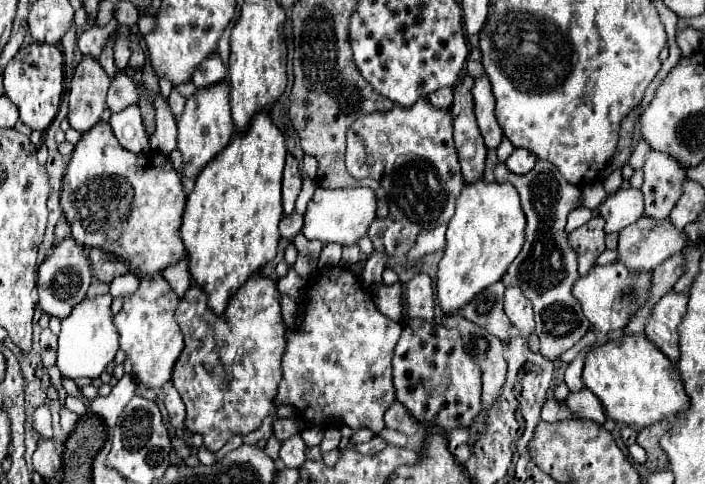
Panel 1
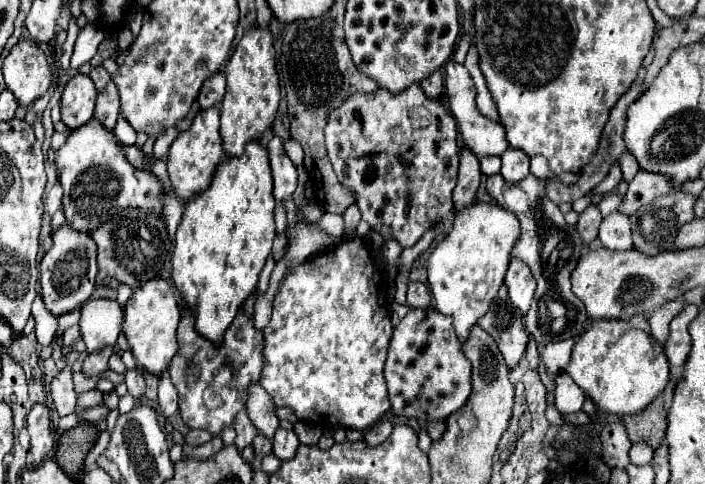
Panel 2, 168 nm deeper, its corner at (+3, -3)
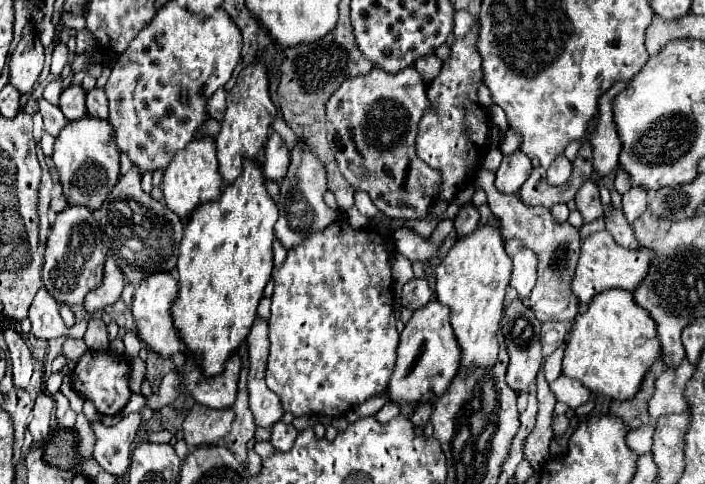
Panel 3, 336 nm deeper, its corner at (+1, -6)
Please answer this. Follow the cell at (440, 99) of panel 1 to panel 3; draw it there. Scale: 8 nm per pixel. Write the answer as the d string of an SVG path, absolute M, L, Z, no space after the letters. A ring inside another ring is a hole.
M430 55L426 59L418 59L418 63L414 65L414 69L424 77L426 83L434 81L442 69L442 61L436 55Z

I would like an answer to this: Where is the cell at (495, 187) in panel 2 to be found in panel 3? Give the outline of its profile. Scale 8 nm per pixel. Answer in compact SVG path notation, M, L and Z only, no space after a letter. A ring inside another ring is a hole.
M482 169L478 177L478 185L488 195L490 211L500 219L502 237L504 239L520 239L524 247L530 247L538 255L538 281L536 287L528 299L528 307L534 311L536 319L540 323L546 321L562 321L568 327L574 325L574 319L578 315L578 299L572 293L572 279L574 269L580 257L580 235L578 229L574 229L568 221L558 223L554 221L552 213L544 207L528 207L524 203L516 203L516 195L504 195L494 187L494 173Z

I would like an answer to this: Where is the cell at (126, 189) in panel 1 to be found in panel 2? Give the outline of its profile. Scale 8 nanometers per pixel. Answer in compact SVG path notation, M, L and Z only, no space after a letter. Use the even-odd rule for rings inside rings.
M96 118L88 120L84 128L76 128L68 134L66 142L56 150L54 164L58 168L58 180L64 188L62 208L66 222L76 230L90 232L126 206L152 210L162 216L162 186L158 178L150 170L142 172L134 168L126 160L114 132L106 130Z

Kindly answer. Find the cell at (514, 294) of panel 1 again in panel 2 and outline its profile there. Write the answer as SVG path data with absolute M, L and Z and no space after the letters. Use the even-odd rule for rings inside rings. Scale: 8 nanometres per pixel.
M512 256L504 282L508 286L512 304L516 304L516 308L520 308L520 312L526 314L530 308L534 290L536 290L536 280L534 280L528 264L522 264L520 260L516 260L516 256Z

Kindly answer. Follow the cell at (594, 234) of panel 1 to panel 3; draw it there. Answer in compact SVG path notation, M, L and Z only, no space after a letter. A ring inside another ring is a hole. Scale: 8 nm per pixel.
M592 181L584 183L584 187L578 191L578 195L576 195L576 207L578 207L578 211L582 211L584 223L590 223L590 221L602 217L604 207L600 203L598 187Z

